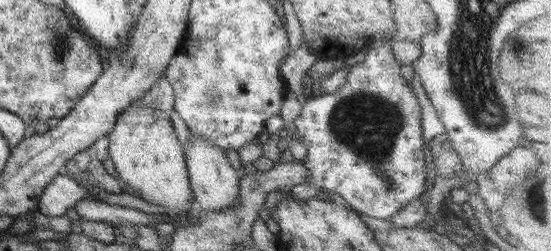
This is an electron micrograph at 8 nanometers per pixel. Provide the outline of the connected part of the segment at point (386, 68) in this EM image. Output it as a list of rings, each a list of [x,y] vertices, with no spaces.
[[[388,36],[376,37],[364,61],[349,69],[344,86],[333,93],[311,92],[304,98],[302,112],[294,124],[297,136],[308,149],[308,158],[303,164],[308,168],[310,180],[294,185],[293,198],[306,200],[317,197],[320,192],[336,193],[358,214],[390,221],[405,204],[427,191],[422,111],[416,95],[400,74],[400,64],[391,52],[391,42]]]

